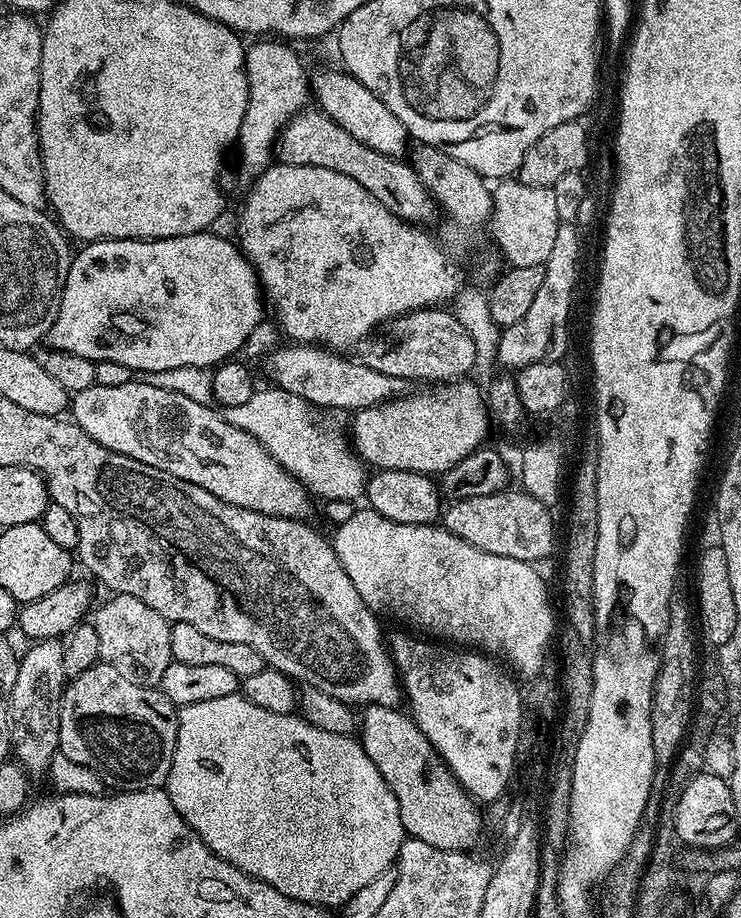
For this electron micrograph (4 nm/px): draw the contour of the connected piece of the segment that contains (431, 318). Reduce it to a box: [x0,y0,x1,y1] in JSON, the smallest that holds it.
[362,306,475,382]

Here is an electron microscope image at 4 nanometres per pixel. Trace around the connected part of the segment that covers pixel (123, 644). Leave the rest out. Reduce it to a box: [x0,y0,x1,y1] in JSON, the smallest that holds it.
[94,594,172,686]

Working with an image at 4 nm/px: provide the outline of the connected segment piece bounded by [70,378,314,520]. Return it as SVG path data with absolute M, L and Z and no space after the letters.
M140 378L126 386L96 383L71 397L70 416L94 442L194 482L227 504L291 520L304 520L312 512L313 497L297 476L289 474L246 430L227 424L215 407L194 402L186 394L158 390Z

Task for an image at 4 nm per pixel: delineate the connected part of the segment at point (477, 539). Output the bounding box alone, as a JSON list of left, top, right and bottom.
[442,490,556,560]

